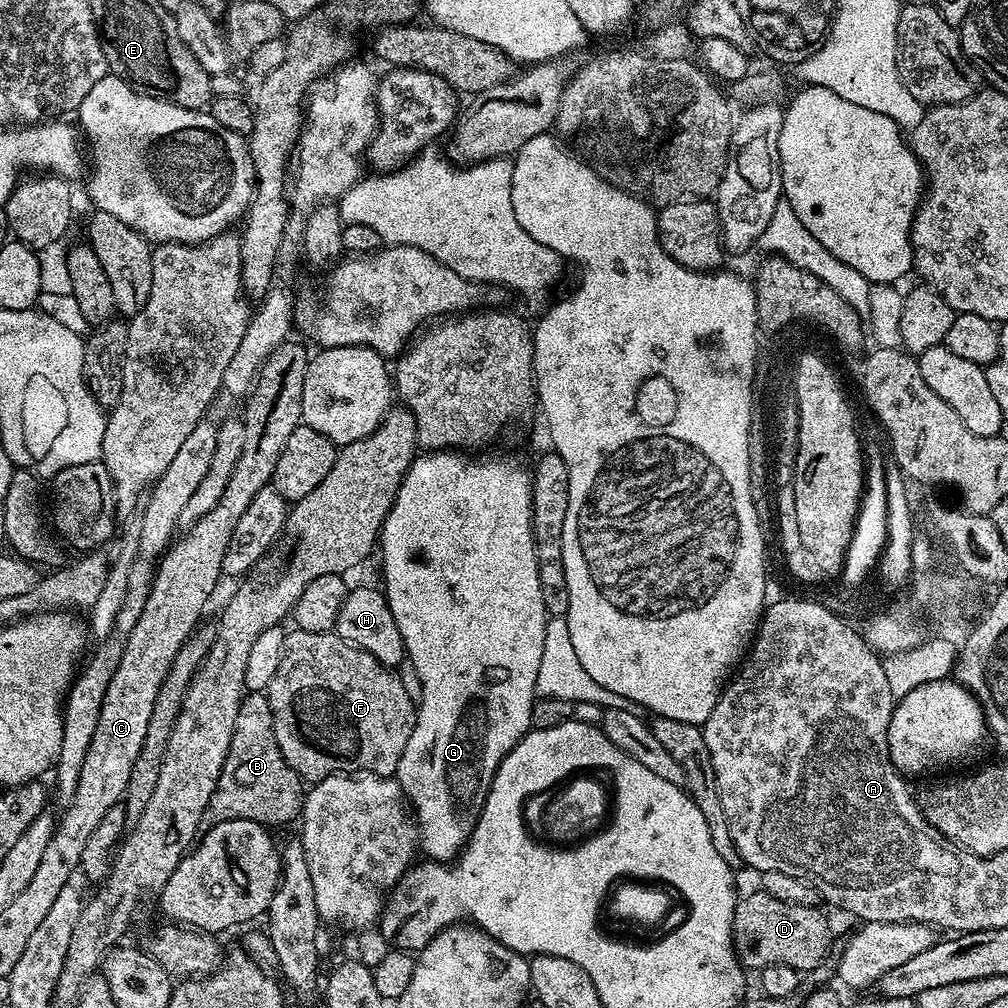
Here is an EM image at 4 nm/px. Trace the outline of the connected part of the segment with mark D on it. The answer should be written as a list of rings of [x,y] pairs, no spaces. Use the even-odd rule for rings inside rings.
[[[755,890],[749,896],[741,895],[736,902],[732,919],[732,947],[736,949],[736,959],[745,969],[759,970],[766,966],[785,964],[797,970],[816,967],[828,952],[828,920],[819,912],[819,907],[802,906],[790,902],[778,902],[762,890]]]

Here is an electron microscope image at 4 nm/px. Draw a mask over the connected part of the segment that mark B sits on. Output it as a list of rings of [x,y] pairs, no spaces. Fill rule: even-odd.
[[[248,694],[240,704],[238,718],[234,726],[234,734],[230,742],[228,757],[224,763],[222,774],[216,783],[212,800],[208,804],[208,812],[216,820],[249,820],[265,826],[272,824],[288,824],[292,819],[301,815],[306,799],[305,789],[302,787],[302,777],[284,761],[282,750],[274,734],[274,722],[267,695]]]

